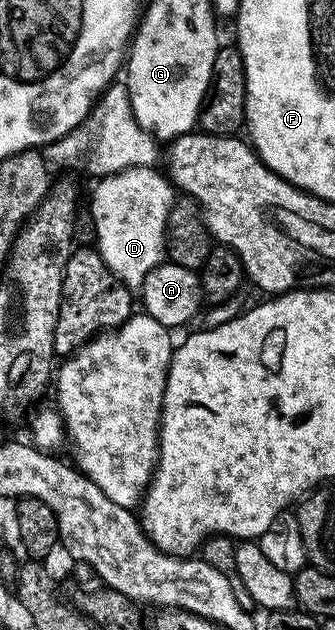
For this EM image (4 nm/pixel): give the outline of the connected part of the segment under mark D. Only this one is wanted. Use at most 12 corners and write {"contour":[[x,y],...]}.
{"contour":[[158,168],[94,182],[94,244],[128,287],[164,264],[177,193]]}

